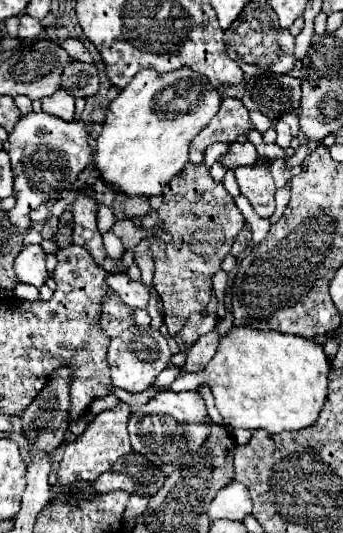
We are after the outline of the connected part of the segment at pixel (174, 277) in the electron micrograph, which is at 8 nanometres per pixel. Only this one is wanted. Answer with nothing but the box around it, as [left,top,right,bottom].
[137,164,245,334]

